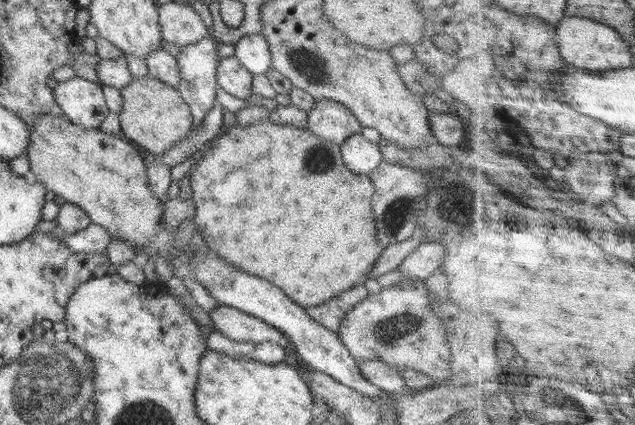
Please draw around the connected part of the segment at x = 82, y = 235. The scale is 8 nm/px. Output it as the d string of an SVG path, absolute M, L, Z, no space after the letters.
M93 223L77 234L61 233L61 236L63 242L67 243L68 248L77 253L105 253L107 246L113 240L103 227Z

